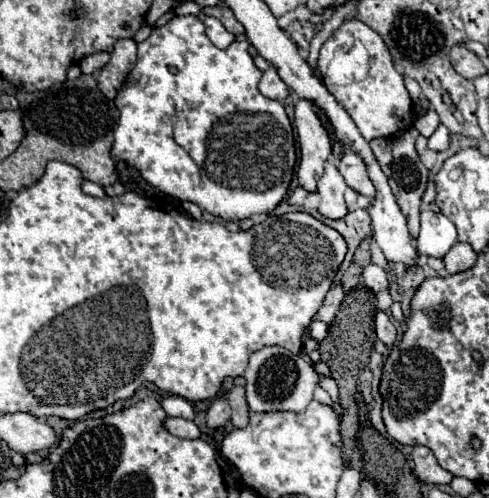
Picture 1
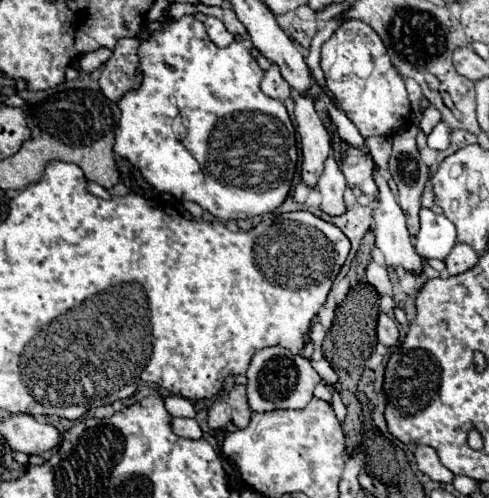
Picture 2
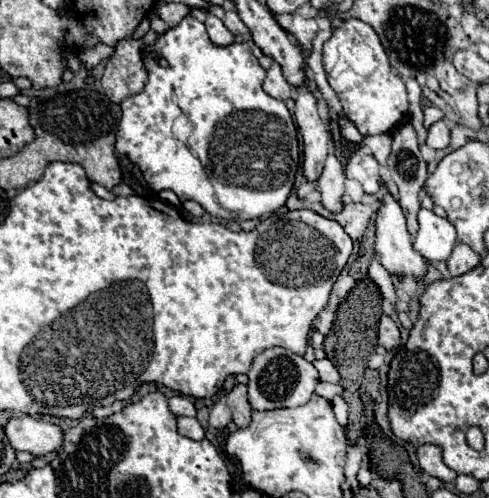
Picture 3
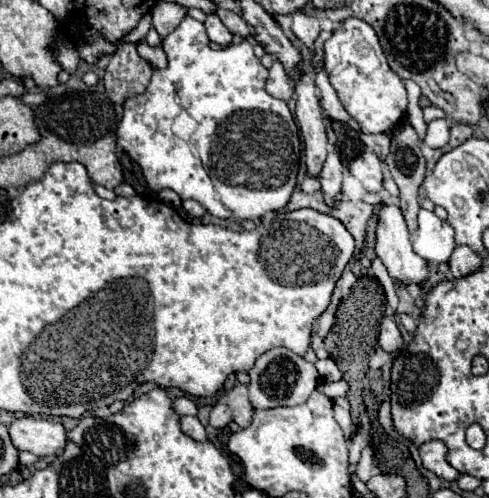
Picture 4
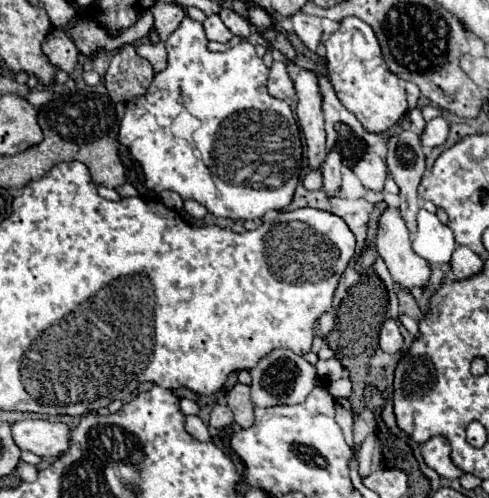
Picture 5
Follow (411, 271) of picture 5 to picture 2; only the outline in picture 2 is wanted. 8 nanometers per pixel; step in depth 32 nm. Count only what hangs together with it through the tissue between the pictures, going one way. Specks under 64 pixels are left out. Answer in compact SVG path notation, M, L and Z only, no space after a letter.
M376 170L378 184L378 206L374 208L374 236L376 248L384 254L386 268L404 268L410 274L420 274L424 260L416 254L412 238L406 230L406 218L386 180Z

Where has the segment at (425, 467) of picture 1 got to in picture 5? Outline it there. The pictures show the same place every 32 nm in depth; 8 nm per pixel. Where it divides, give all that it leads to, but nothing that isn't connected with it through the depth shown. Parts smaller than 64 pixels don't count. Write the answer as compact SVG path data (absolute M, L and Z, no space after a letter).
M434 436L430 442L422 444L422 456L430 468L434 468L444 478L460 478L464 472L450 458L450 444L444 436Z

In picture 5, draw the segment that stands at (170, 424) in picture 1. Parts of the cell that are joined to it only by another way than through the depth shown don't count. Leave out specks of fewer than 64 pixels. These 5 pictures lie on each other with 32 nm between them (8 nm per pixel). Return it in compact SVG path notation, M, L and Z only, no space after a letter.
M186 416L186 428L200 442L210 442L212 440L210 432L208 432L208 426L198 416Z

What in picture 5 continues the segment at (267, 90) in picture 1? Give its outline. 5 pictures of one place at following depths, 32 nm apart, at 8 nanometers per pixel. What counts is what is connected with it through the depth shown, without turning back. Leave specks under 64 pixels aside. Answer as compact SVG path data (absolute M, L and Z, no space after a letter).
M286 62L272 64L270 76L268 76L268 92L280 100L292 100L296 96L294 82L290 78L290 70L288 70Z

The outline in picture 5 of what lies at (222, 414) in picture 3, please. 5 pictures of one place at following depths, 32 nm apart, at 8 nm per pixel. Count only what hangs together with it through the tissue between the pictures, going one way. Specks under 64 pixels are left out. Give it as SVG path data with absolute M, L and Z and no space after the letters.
M226 404L214 406L212 416L210 416L210 426L214 426L214 428L224 428L224 426L230 426L232 422L234 422L232 410L230 410Z

